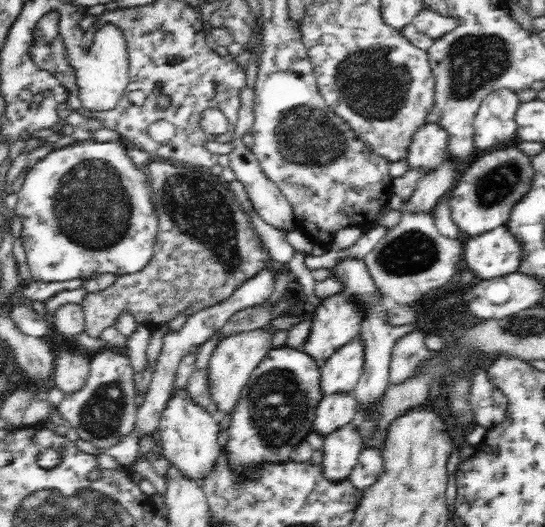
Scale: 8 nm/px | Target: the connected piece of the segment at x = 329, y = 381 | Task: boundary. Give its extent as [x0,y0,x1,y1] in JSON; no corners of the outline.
[321,337,366,395]

